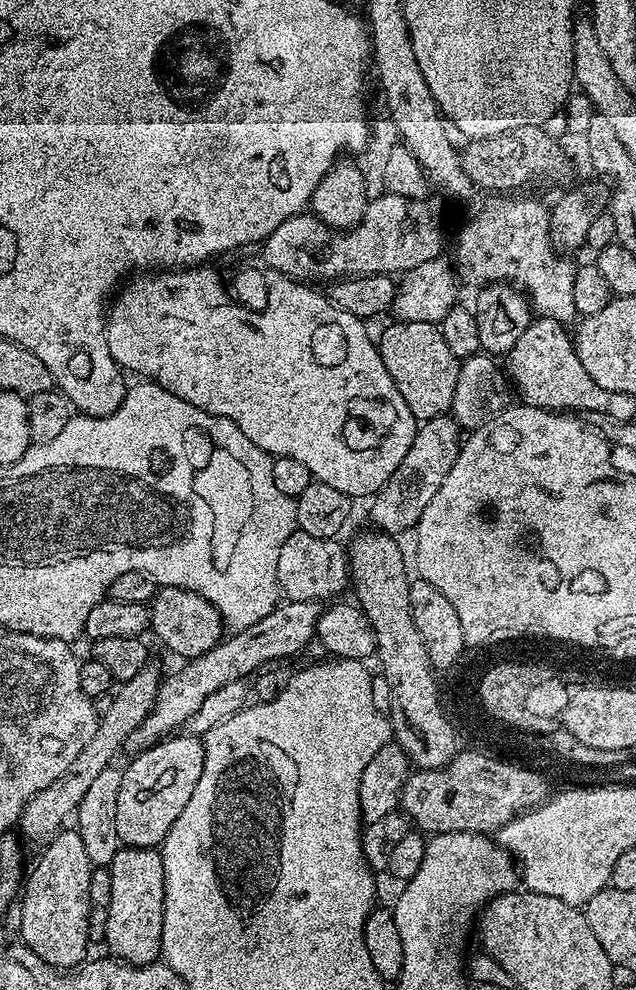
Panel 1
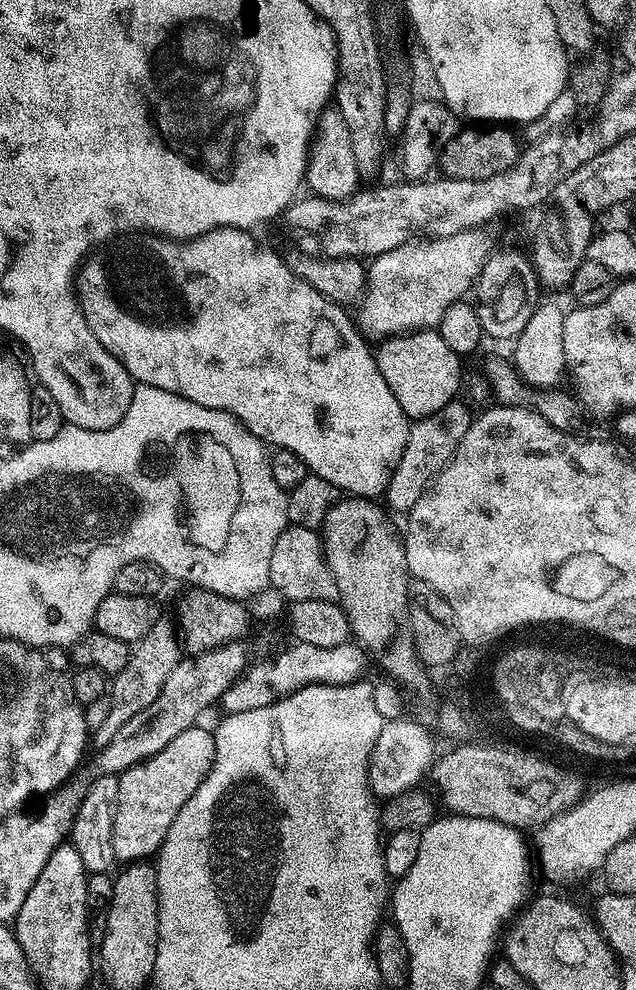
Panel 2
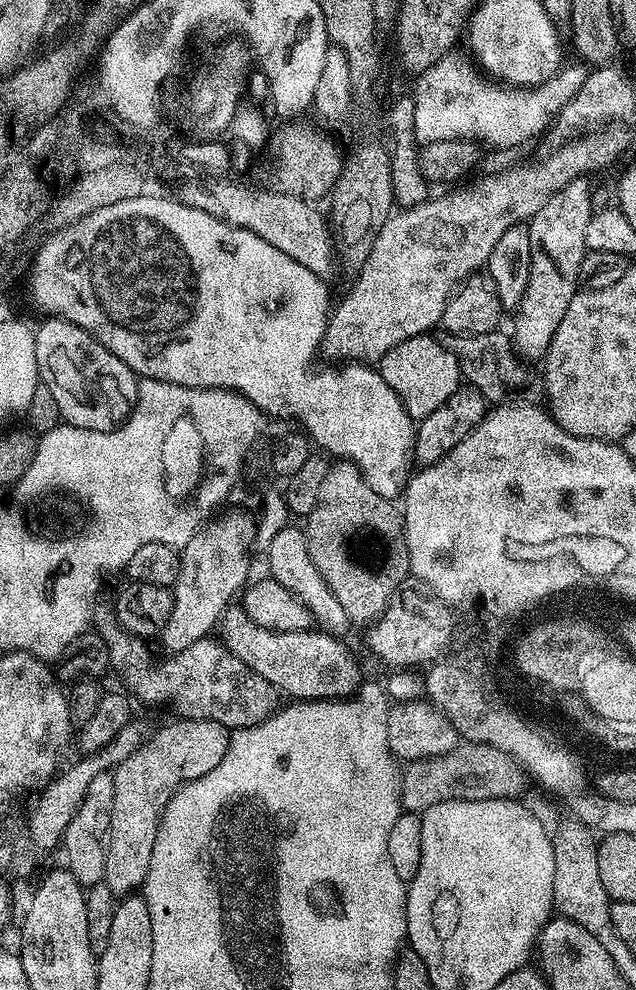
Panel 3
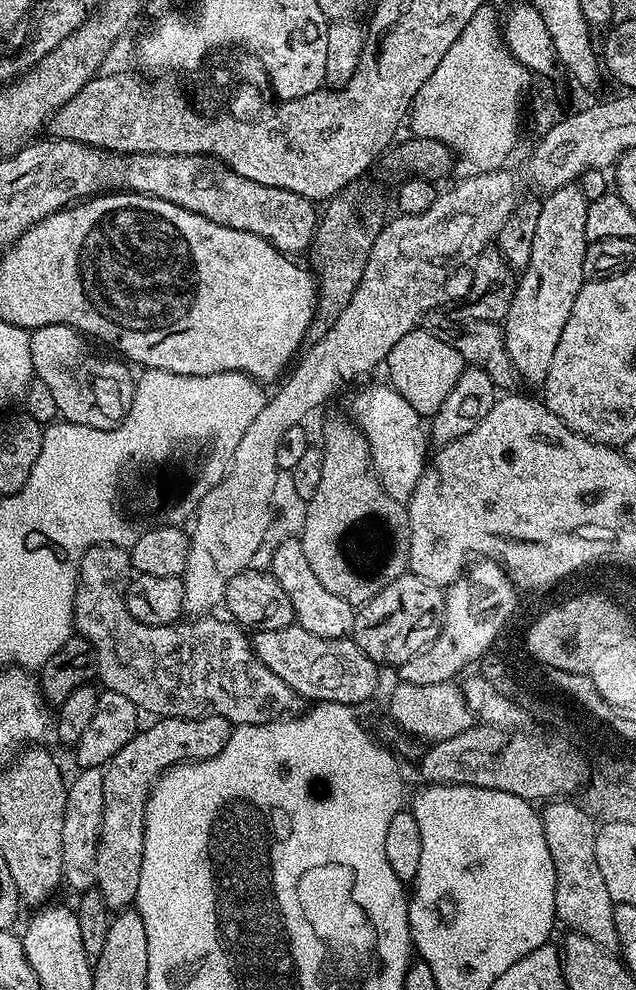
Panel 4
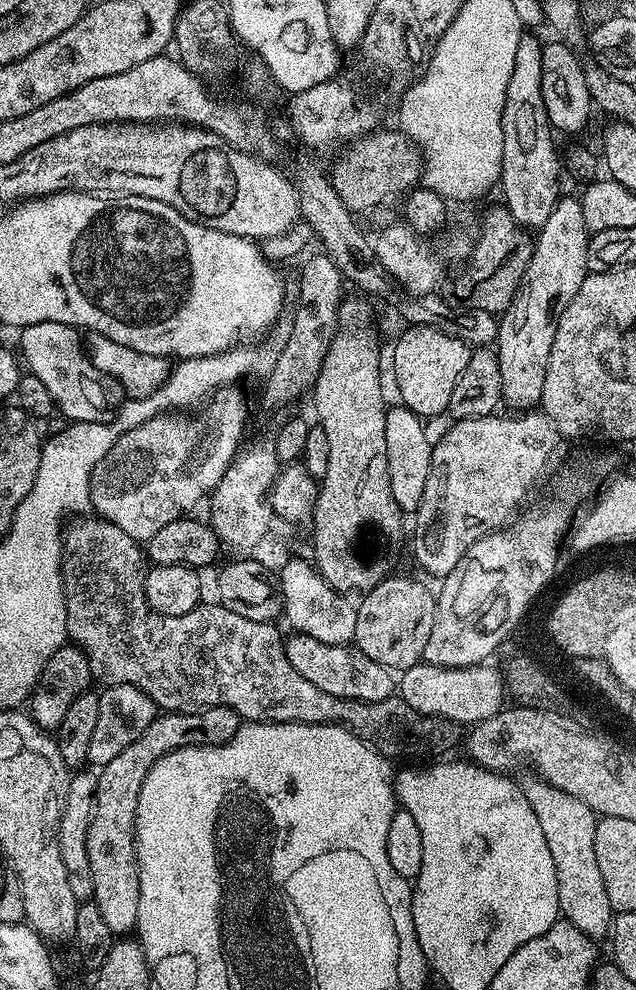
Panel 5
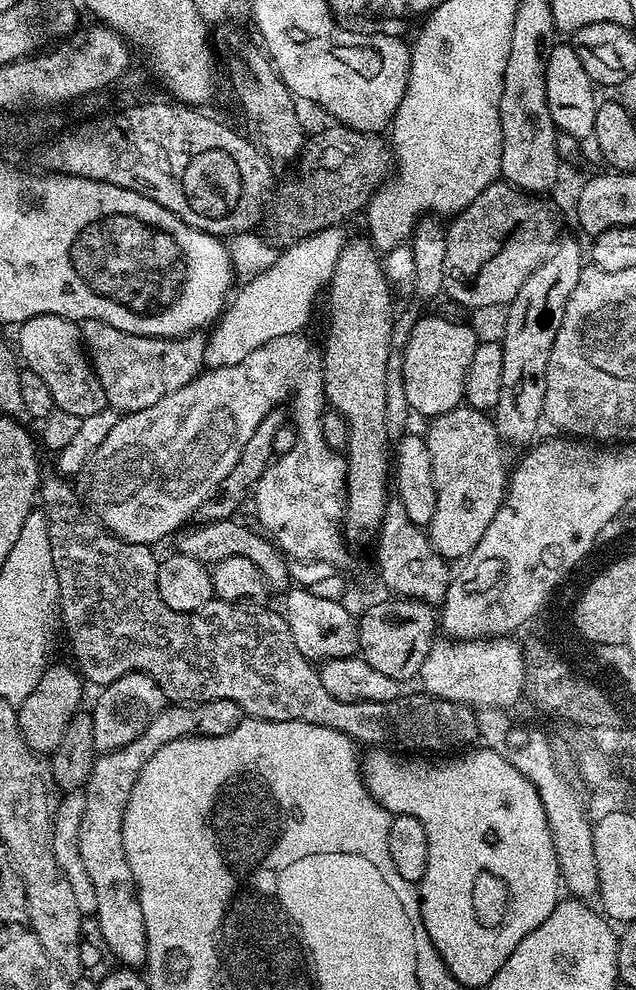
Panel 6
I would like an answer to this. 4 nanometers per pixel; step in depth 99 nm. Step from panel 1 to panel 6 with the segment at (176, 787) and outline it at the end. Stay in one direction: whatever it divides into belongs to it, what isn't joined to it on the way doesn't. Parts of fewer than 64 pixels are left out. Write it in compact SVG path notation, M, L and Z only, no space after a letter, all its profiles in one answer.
M225 700L201 704L172 704L161 709L142 730L142 734L129 745L97 755L88 783L82 789L86 802L86 810L80 819L82 866L86 866L90 882L94 882L95 922L102 930L102 938L106 938L106 946L110 946L113 957L125 968L143 969L148 958L142 906L136 896L136 883L130 874L130 862L126 862L126 850L122 846L124 811L134 790L134 782L138 782L142 766L146 766L150 758L154 758L158 750L162 750L170 742L230 734L230 730L234 730L241 719L240 707Z

